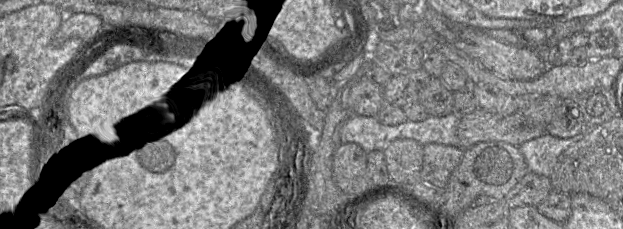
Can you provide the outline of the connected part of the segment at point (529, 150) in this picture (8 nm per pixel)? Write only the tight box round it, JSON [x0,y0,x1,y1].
[519,133,586,177]

